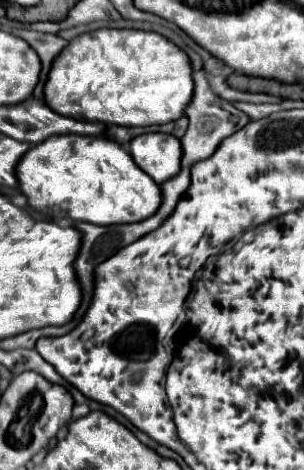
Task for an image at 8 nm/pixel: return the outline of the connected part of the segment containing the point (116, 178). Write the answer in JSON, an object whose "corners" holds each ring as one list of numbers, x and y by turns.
{"corners":[[52,135,24,153,16,165,16,177,32,209,94,225,142,221,154,215,162,201,160,187,136,167,130,153,102,135]]}

